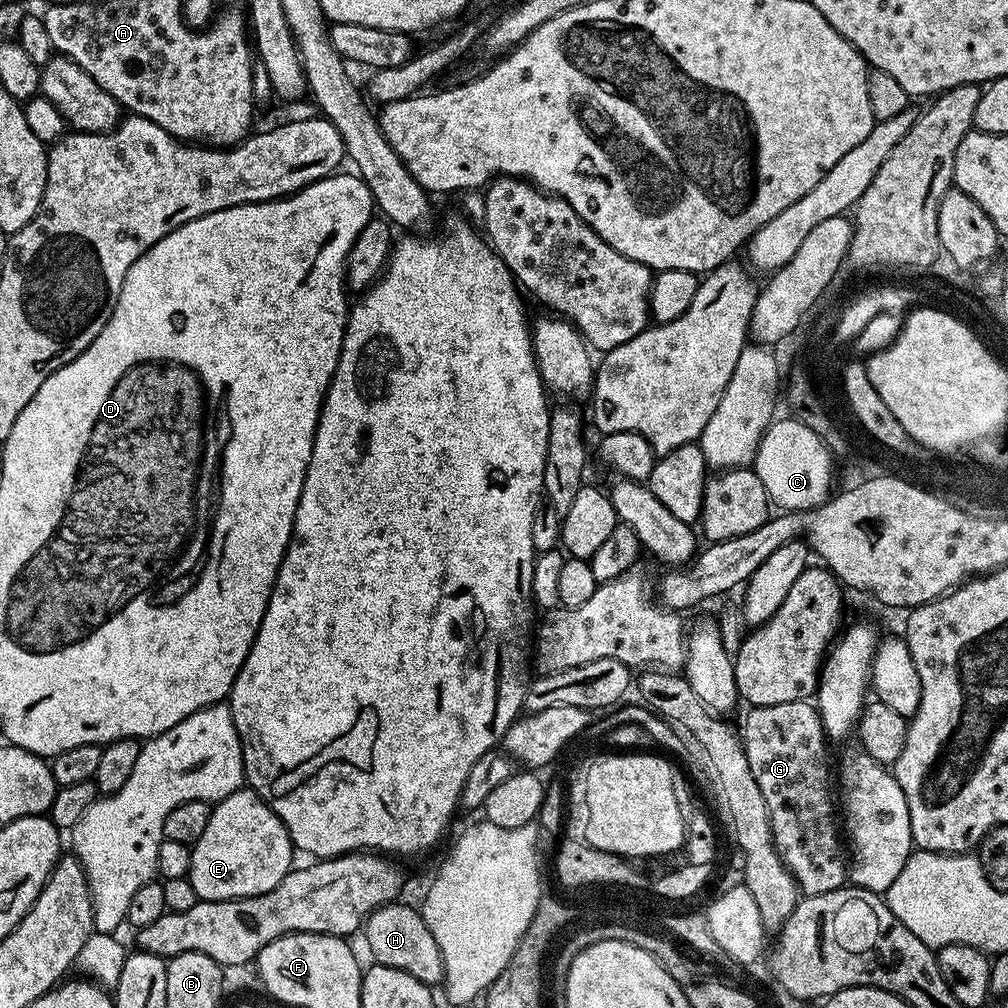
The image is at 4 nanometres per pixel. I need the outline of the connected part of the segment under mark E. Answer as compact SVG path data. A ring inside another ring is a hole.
M247 786L215 801L206 831L191 849L192 865L187 877L201 900L237 900L266 894L294 867L294 845L286 826L272 807Z

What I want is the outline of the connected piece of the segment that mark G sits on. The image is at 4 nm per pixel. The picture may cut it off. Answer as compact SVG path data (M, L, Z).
M799 700L798 702L782 702L782 706L749 707L747 711L748 717L744 720L744 732L742 728L744 753L746 754L746 762L750 766L750 774L754 774L754 782L758 782L758 790L762 790L762 798L766 798L766 810L770 810L770 826L772 827L772 837L774 838L777 854L782 858L786 870L790 870L790 874L796 879L796 887L800 889L804 896L826 894L830 890L845 887L850 876L850 864L846 859L845 845L844 848L840 845L842 832L838 827L838 808L837 805L836 808L832 805L832 796L834 800L834 780L833 777L832 780L828 777L828 743L830 743L830 740L824 731L820 709L816 707L815 703L808 700Z

